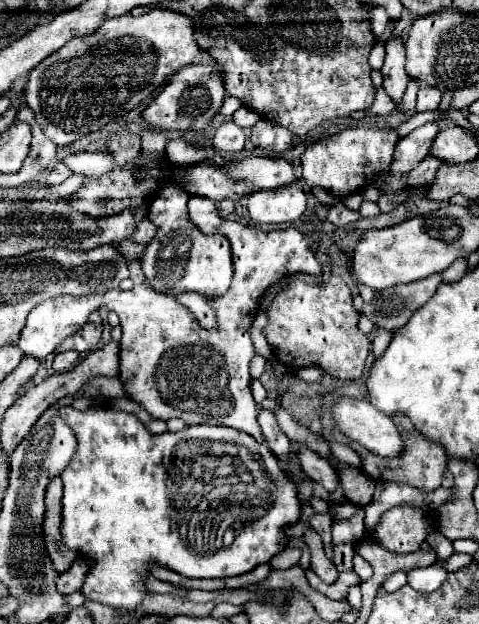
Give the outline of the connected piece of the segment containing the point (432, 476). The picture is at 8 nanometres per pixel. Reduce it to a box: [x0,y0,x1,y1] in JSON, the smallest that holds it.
[350,413,447,491]

